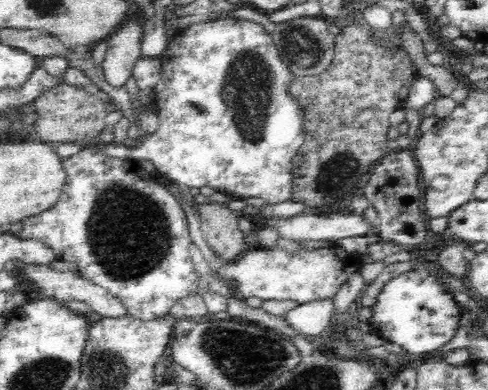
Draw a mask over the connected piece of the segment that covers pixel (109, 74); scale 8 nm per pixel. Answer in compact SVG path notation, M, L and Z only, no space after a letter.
M132 17L120 31L108 41L104 69L104 85L110 85L114 91L124 91L124 85L130 77L134 77L136 63L140 59L144 41L144 27Z

